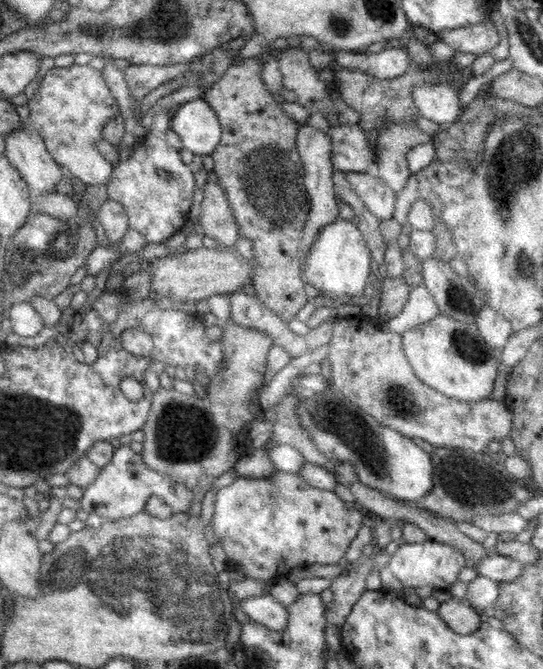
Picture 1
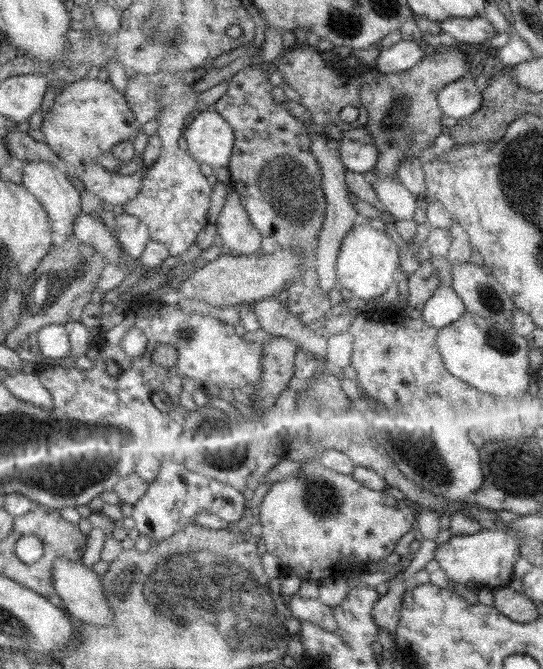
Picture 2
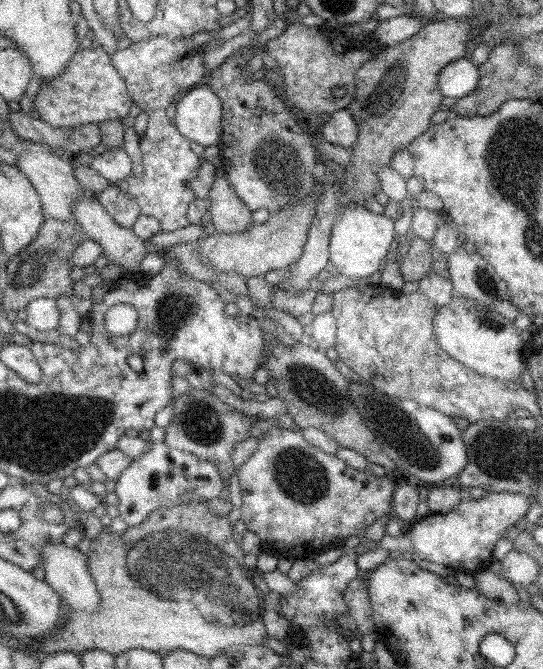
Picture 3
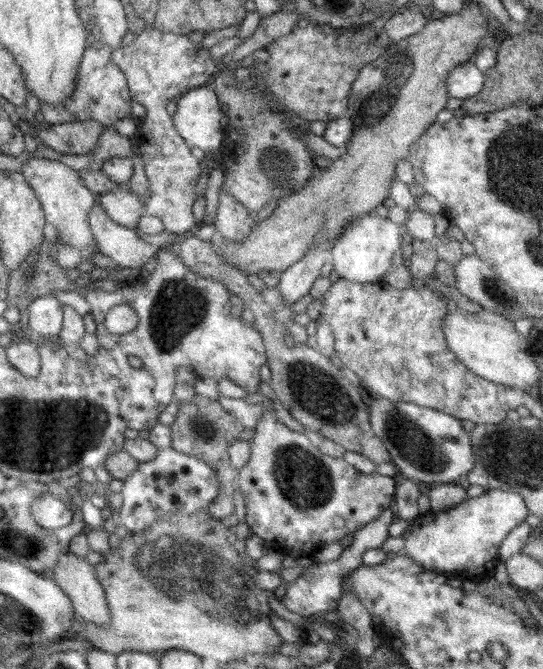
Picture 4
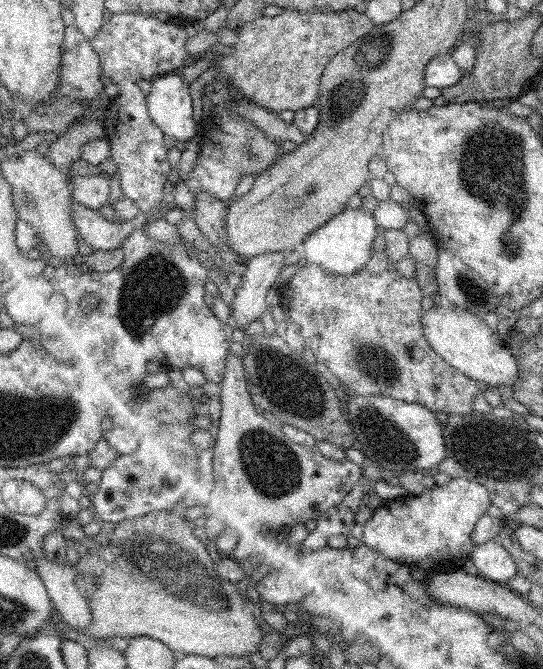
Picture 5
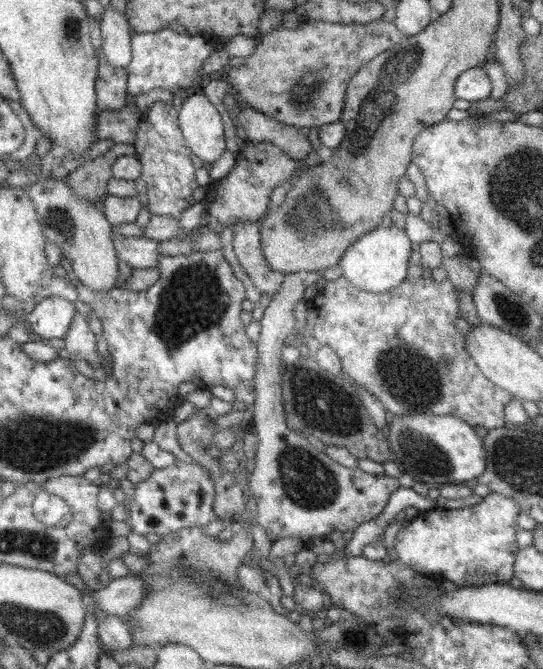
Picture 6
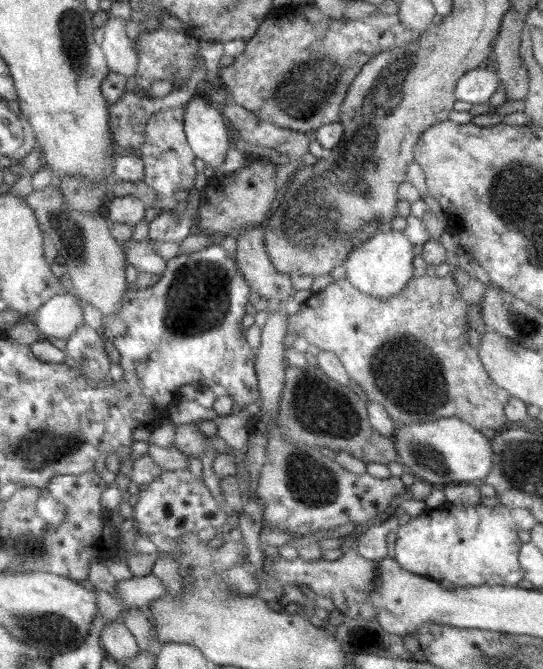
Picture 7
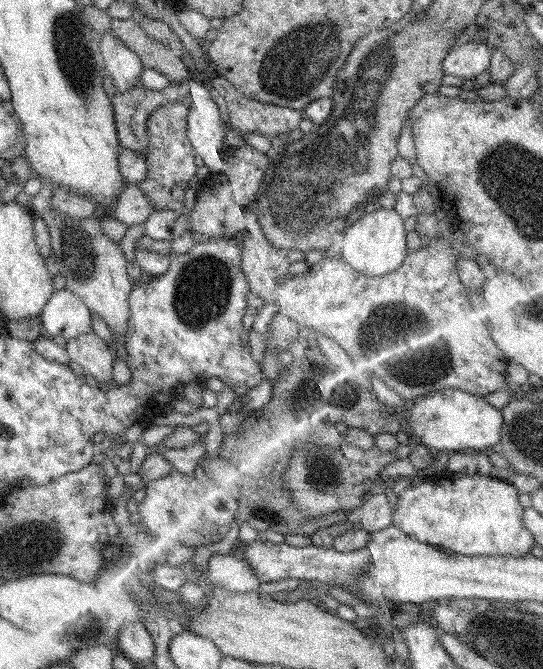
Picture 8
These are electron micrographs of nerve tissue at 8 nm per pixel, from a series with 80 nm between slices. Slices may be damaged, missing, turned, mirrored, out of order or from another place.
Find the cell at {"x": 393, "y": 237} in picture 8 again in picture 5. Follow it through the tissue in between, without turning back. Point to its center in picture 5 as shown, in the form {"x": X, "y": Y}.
{"x": 342, "y": 247}

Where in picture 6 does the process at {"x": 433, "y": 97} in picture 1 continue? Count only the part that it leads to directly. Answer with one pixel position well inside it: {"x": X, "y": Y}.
{"x": 473, "y": 85}

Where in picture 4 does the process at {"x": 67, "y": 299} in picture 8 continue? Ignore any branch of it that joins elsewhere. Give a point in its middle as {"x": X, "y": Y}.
{"x": 45, "y": 314}

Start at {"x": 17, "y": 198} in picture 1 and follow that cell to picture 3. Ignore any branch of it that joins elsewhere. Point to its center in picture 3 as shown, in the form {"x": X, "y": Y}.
{"x": 2, "y": 194}

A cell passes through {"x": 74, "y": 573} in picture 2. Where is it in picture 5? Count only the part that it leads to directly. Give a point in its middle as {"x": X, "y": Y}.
{"x": 59, "y": 579}

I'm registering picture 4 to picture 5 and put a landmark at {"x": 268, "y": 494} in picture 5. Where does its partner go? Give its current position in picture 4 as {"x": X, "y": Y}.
{"x": 303, "y": 508}

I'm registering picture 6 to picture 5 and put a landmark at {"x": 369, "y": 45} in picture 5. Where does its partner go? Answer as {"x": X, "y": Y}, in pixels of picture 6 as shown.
{"x": 396, "y": 58}

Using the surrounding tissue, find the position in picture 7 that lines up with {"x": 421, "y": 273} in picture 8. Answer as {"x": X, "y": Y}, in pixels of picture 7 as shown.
{"x": 429, "y": 300}

